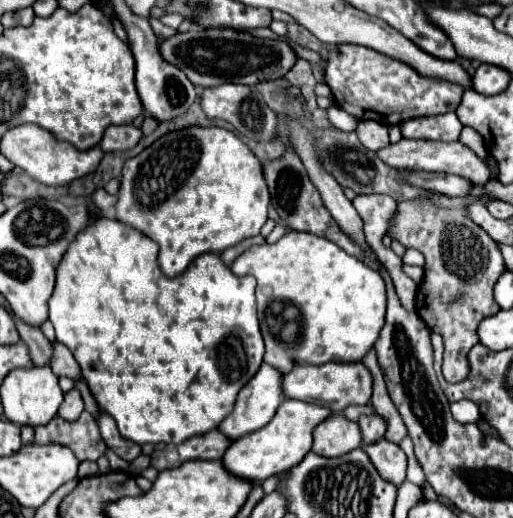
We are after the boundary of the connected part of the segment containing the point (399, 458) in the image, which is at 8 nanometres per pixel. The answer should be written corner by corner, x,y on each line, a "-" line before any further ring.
380,440
376,446
364,446
364,452
386,482
400,486
406,480
406,454
398,444

